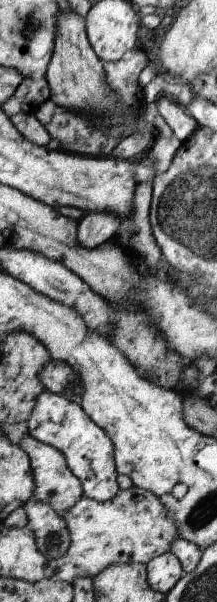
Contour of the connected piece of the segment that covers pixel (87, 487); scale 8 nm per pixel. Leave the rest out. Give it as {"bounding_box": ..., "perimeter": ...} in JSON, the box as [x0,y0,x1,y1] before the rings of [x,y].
{"bounding_box":[28,390,120,502],"perimeter":[[[44,390],[37,398],[30,419],[28,433],[43,444],[54,446],[66,458],[68,469],[81,481],[85,497],[99,502],[111,500],[120,489],[119,474],[114,459],[114,444],[107,433],[83,410],[77,401]]]}

